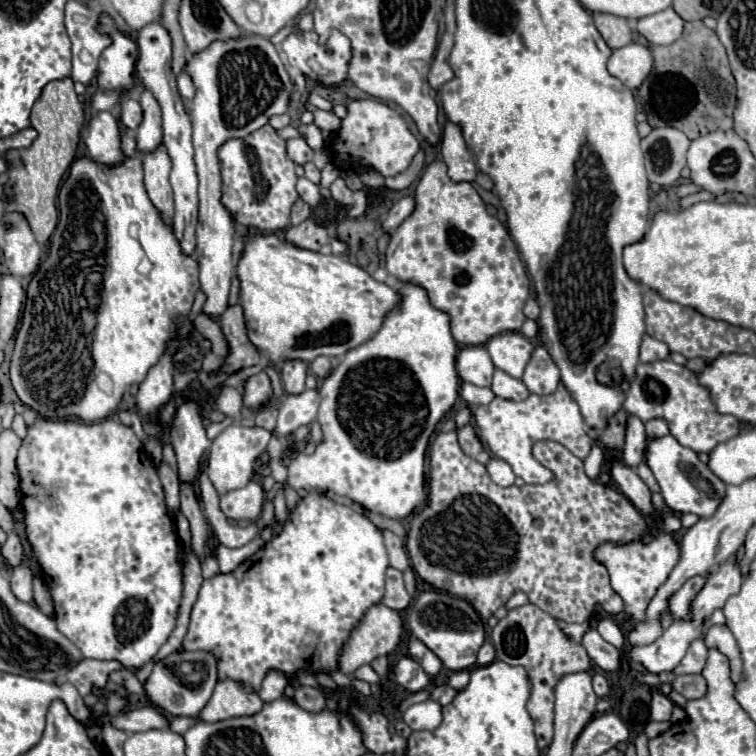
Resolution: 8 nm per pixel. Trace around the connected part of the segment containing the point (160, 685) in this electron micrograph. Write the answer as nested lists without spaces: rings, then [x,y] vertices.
[[[173,652],[167,658],[155,662],[151,676],[145,680],[143,690],[149,702],[159,706],[171,716],[189,716],[197,718],[205,708],[213,694],[213,686],[217,684],[217,660],[209,652]]]

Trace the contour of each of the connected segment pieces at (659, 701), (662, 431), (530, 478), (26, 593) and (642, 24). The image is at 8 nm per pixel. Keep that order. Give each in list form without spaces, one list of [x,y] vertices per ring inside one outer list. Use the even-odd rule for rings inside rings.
[[[655,692],[653,694],[653,702],[651,702],[651,720],[655,720],[655,722],[667,722],[671,718],[673,706],[675,704],[665,694]]]
[[[653,418],[653,420],[645,422],[645,430],[647,430],[649,440],[661,438],[661,436],[667,436],[667,434],[669,434],[669,428],[667,428],[665,420],[661,420],[661,418]]]
[[[563,384],[549,396],[531,394],[523,402],[495,398],[493,402],[479,406],[473,412],[473,418],[475,418],[475,426],[479,430],[479,436],[489,446],[493,456],[505,460],[513,468],[515,476],[523,478],[525,484],[543,484],[543,482],[549,482],[555,478],[549,468],[541,466],[533,458],[531,448],[535,442],[555,440],[581,460],[587,458],[587,454],[593,446],[591,438],[585,432],[585,424],[583,424],[583,416],[579,412],[579,406],[575,404],[575,400],[571,400],[571,394],[563,388]]]
[[[21,564],[19,568],[13,568],[11,590],[23,602],[33,600],[33,572],[31,572],[31,568],[27,564]]]
[[[667,8],[663,12],[637,20],[635,28],[639,30],[639,34],[643,34],[649,40],[649,44],[669,46],[681,38],[683,20],[677,16],[677,12],[673,8]]]

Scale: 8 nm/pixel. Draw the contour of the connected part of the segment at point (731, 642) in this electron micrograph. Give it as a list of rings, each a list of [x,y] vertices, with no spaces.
[[[711,626],[703,636],[703,642],[707,648],[717,648],[721,654],[727,656],[731,668],[731,680],[737,684],[743,678],[743,662],[737,640],[731,634],[731,630],[727,626]]]

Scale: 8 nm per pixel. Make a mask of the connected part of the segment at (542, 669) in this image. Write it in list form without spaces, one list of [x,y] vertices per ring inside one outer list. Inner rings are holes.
[[[525,604],[519,608],[509,610],[509,614],[497,622],[497,626],[491,632],[491,642],[495,646],[497,660],[503,660],[511,666],[523,666],[531,678],[531,698],[527,702],[527,710],[535,722],[535,736],[537,746],[543,750],[553,740],[553,706],[555,706],[555,684],[559,682],[559,676],[565,676],[567,672],[581,672],[589,670],[589,656],[581,644],[571,642],[557,622],[543,612],[541,608],[535,608],[535,604]]]

